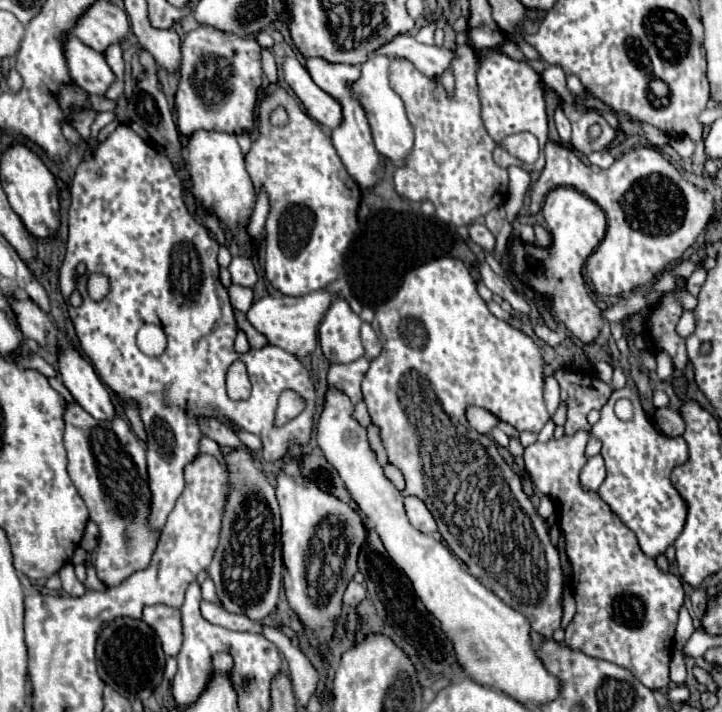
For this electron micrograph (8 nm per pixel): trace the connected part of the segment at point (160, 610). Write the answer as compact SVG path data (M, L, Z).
M163 604L149 606L143 610L143 620L157 632L165 656L177 656L181 650L181 640L183 640L179 610L163 606Z

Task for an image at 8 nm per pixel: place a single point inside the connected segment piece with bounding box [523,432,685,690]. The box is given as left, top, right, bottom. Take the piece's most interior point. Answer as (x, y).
(627, 608)

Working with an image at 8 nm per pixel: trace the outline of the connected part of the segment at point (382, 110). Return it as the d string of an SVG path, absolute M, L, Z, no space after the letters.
M369 56L363 64L359 64L361 76L351 84L351 96L363 106L367 114L379 154L391 158L395 166L401 166L405 162L405 156L409 154L409 148L413 146L413 128L409 128L409 120L405 116L401 98L389 86L387 66L389 66L387 56Z

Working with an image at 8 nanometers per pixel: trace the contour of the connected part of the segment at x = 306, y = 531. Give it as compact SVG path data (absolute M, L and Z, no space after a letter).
M293 456L279 470L277 500L283 520L283 586L287 600L307 630L313 632L313 644L319 644L333 634L333 624L341 614L343 592L359 570L359 550L369 536L365 516L331 492L321 490L313 480L303 478L301 456Z

